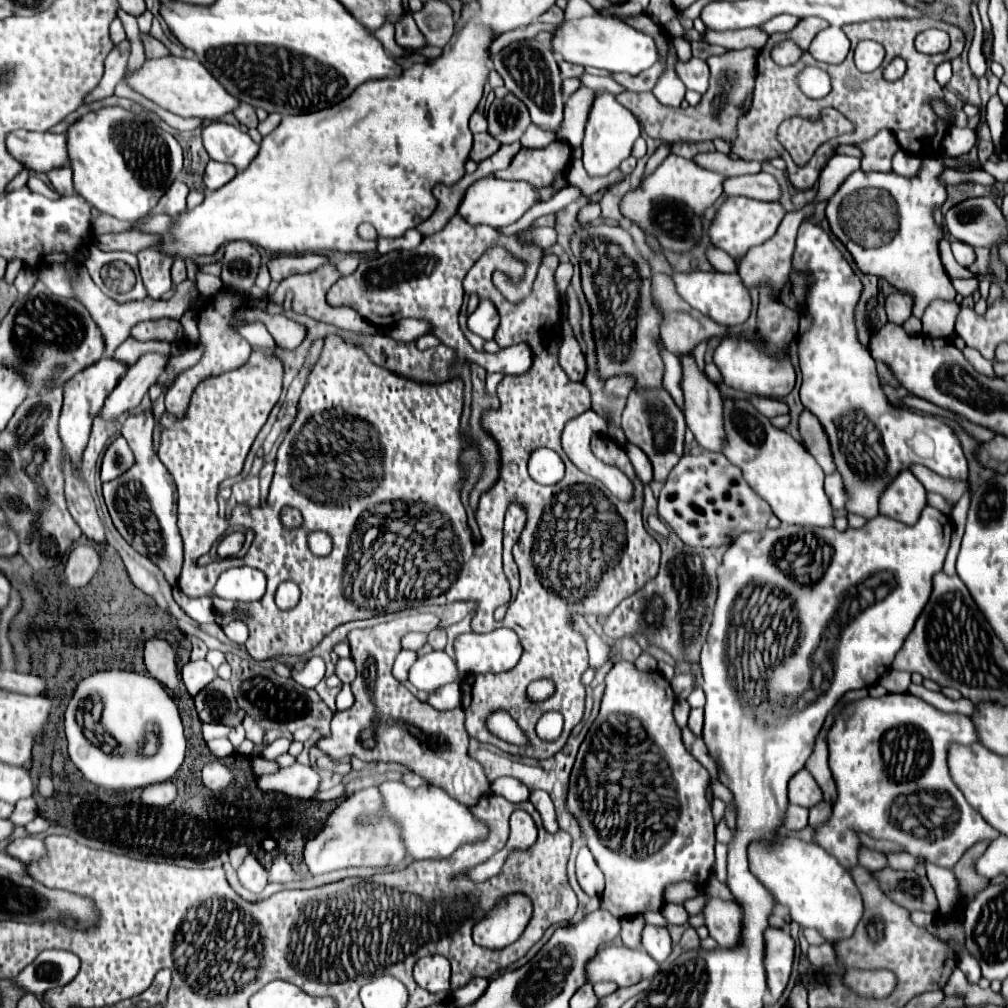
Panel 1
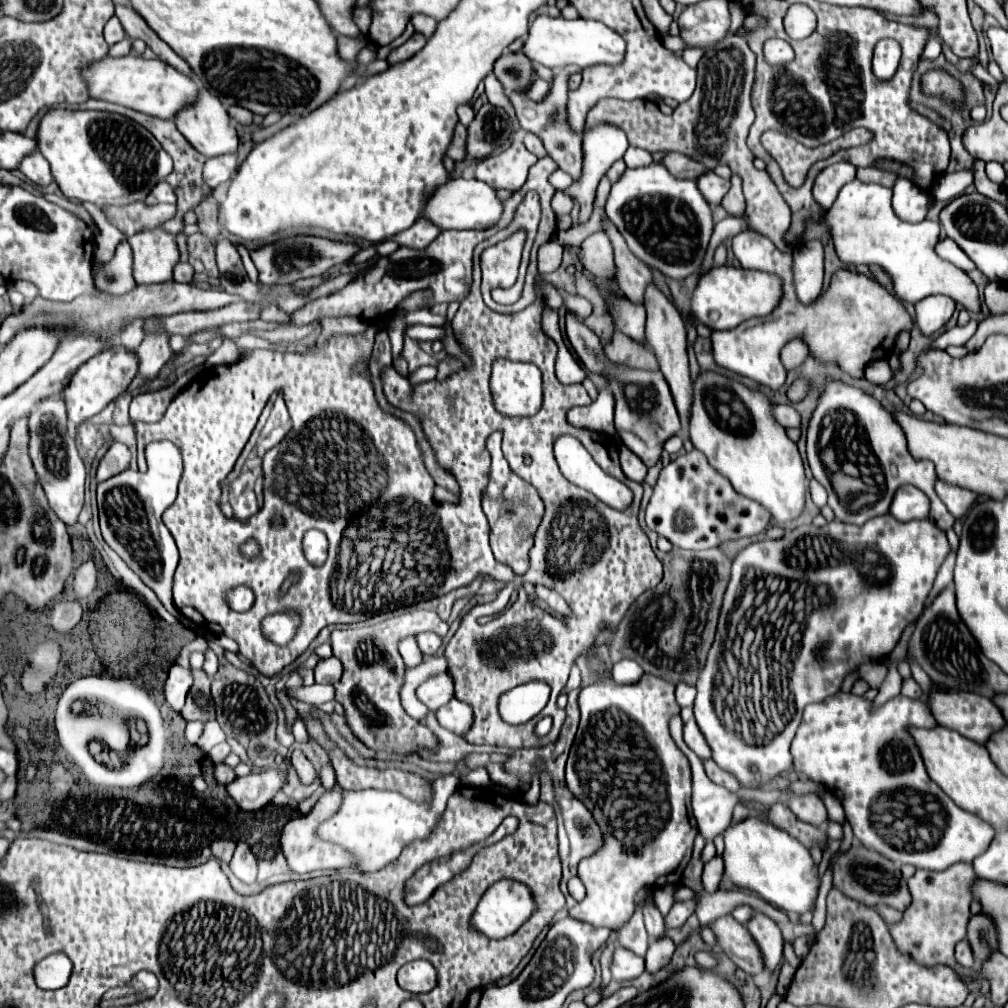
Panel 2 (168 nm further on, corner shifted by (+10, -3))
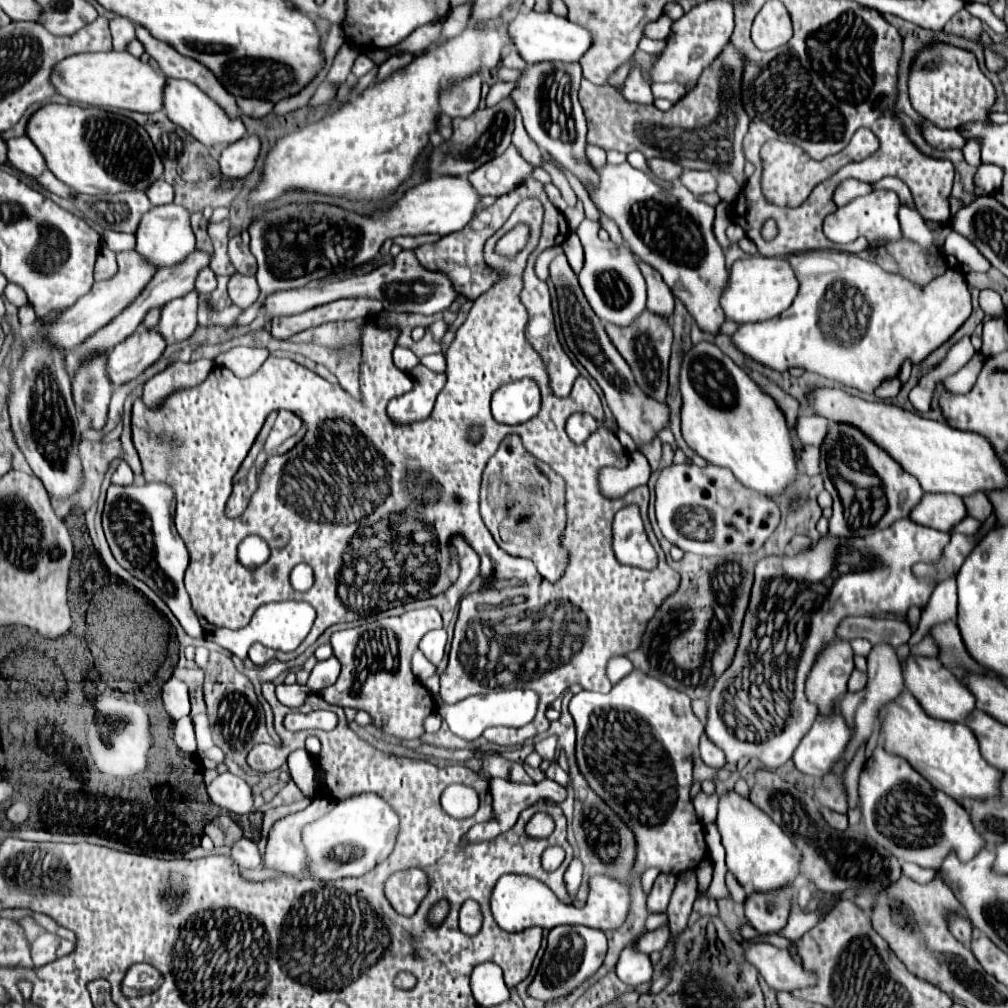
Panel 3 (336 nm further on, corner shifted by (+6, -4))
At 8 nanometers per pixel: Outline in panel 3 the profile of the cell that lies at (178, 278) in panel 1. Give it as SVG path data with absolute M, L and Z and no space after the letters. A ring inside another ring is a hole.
M208 267L200 269L200 273L198 273L198 277L196 277L196 291L200 291L200 293L210 293L214 287L216 287L216 275L214 275Z

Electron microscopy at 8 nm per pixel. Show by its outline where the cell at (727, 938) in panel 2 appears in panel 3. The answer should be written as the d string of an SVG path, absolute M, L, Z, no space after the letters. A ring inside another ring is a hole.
M752 941L744 949L744 957L776 991L792 991L804 985L812 985L814 981L812 973L804 971L802 965L794 963L790 951L778 949L766 941Z

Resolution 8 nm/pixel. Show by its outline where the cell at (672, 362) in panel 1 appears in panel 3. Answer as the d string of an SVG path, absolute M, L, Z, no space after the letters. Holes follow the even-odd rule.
M584 219L576 229L584 247L584 269L580 271L578 281L590 307L602 321L628 327L646 309L646 283L636 261L632 261L632 253L628 253L628 249L616 249L612 241L600 241L598 229L600 225L592 219Z

